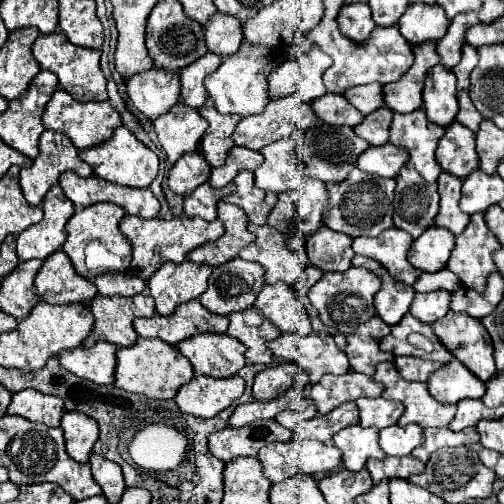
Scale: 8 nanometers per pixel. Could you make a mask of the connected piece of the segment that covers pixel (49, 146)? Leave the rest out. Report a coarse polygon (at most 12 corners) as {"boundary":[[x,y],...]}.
{"boundary":[[44,131],[38,157],[20,169],[30,205],[40,205],[64,171],[90,177],[68,135]]}

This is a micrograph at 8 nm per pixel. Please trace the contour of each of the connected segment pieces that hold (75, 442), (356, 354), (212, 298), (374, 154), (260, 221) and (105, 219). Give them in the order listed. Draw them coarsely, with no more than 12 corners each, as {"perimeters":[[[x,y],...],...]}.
{"perimeters":[[[66,411],[60,427],[66,453],[88,463],[98,439],[96,421],[80,411]],[[372,317],[346,337],[350,367],[374,375],[392,359],[378,343],[390,327]],[[236,257],[212,271],[200,303],[220,315],[248,309],[262,265]],[[392,143],[368,147],[358,167],[382,177],[396,177],[408,151]],[[252,171],[234,179],[226,203],[242,207],[248,221],[266,225],[276,195],[254,185]],[[94,203],[76,211],[66,225],[62,251],[78,275],[94,279],[84,247],[102,241],[130,265],[130,245],[118,223],[124,209]]]}

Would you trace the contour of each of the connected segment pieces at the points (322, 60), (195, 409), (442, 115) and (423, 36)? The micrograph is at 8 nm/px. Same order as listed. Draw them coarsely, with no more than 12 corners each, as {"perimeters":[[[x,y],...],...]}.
{"perimeters":[[[310,49],[268,77],[272,99],[326,95],[328,57]],[[198,375],[178,391],[184,413],[214,417],[244,393],[244,379]],[[430,69],[424,109],[440,127],[456,121],[456,75]],[[414,3],[400,33],[416,45],[444,37],[450,21],[438,3]]]}

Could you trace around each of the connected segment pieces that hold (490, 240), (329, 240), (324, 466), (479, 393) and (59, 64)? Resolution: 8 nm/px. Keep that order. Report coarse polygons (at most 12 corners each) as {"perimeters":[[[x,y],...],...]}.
{"perimeters":[[[474,213],[456,239],[448,269],[484,291],[500,241]],[[326,225],[308,235],[310,263],[322,271],[346,271],[352,237]],[[322,441],[268,443],[258,459],[278,483],[296,473],[320,473],[342,463]],[[454,359],[432,373],[436,401],[484,397],[486,383]],[[64,33],[38,35],[32,53],[76,101],[104,101],[100,51]]]}

